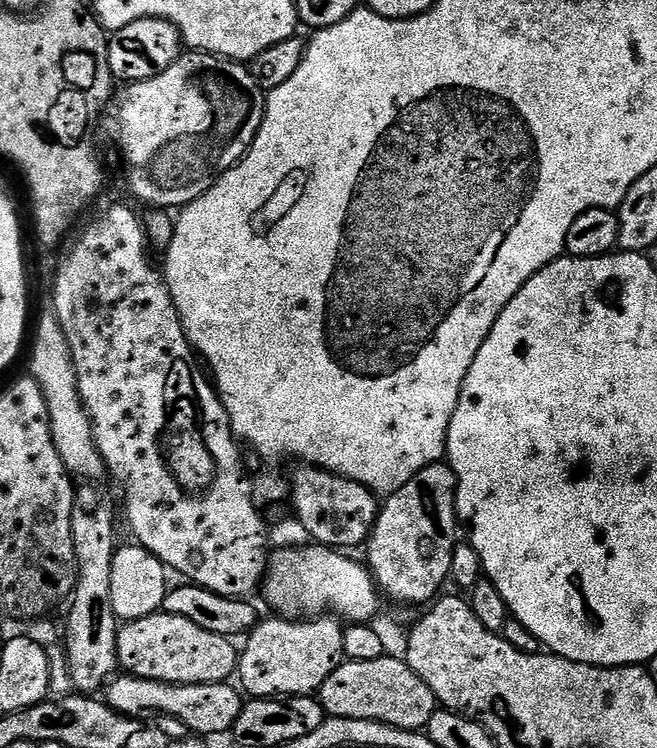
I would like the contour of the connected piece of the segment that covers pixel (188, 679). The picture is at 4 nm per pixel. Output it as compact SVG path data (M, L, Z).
M163 610L146 618L121 623L116 641L119 667L139 680L161 680L164 684L223 684L233 679L238 668L238 648L232 645L235 643L229 637L210 634L210 630L202 630L202 626L194 626L194 622Z

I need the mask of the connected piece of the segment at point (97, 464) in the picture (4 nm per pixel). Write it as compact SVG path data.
M47 314L36 328L36 341L32 344L31 379L38 382L46 398L48 417L52 427L52 441L62 458L65 468L75 477L85 481L95 481L95 476L104 476L106 469L103 458L98 454L95 442L92 441L92 427L88 421L80 395L76 389L74 362L68 349L66 338L60 335L60 324L55 315Z

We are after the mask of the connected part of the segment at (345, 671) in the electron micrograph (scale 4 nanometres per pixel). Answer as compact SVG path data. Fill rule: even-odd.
M385 654L374 662L358 662L345 659L326 678L318 699L329 717L337 720L372 720L375 724L388 724L401 728L403 732L420 732L427 729L430 718L438 710L436 696L410 670L407 659L395 660L392 654Z

